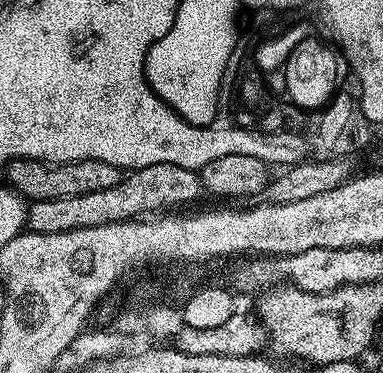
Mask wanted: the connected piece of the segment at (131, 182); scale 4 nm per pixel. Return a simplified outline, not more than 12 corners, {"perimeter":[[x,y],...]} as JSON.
{"perimeter":[[161,162],[109,190],[33,200],[26,227],[61,234],[175,210],[204,195]]}

